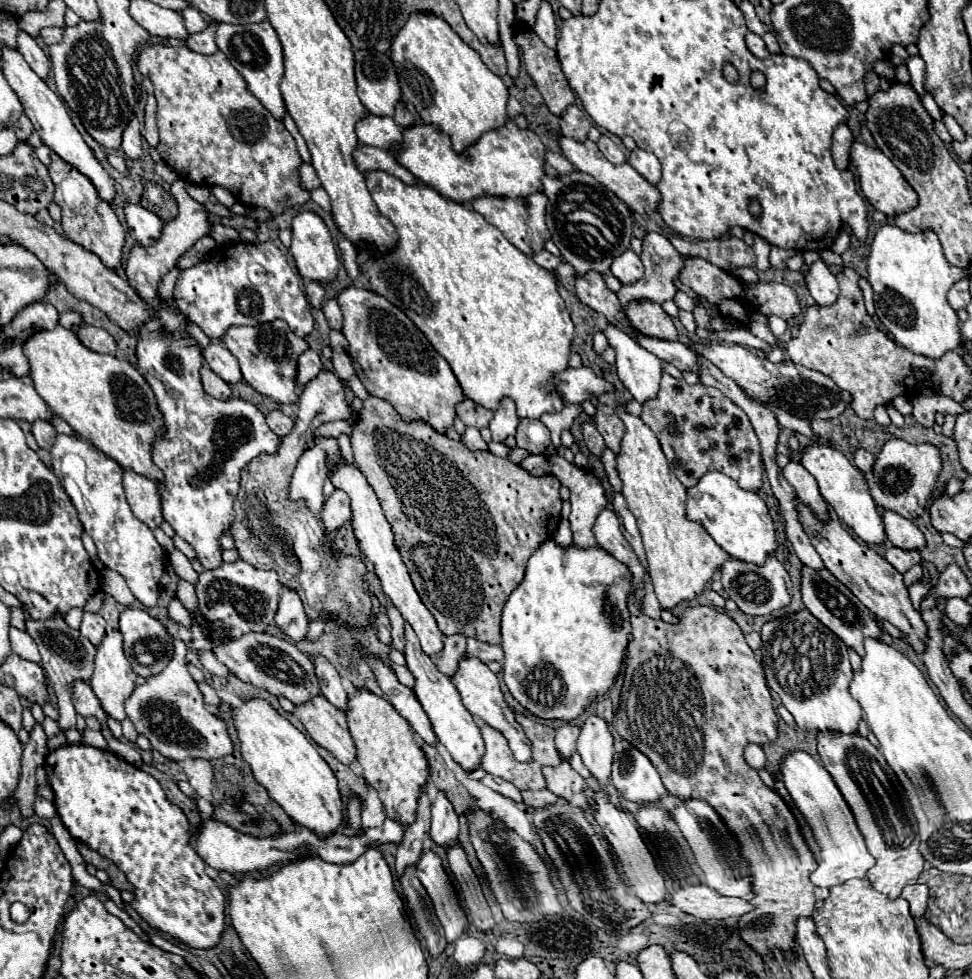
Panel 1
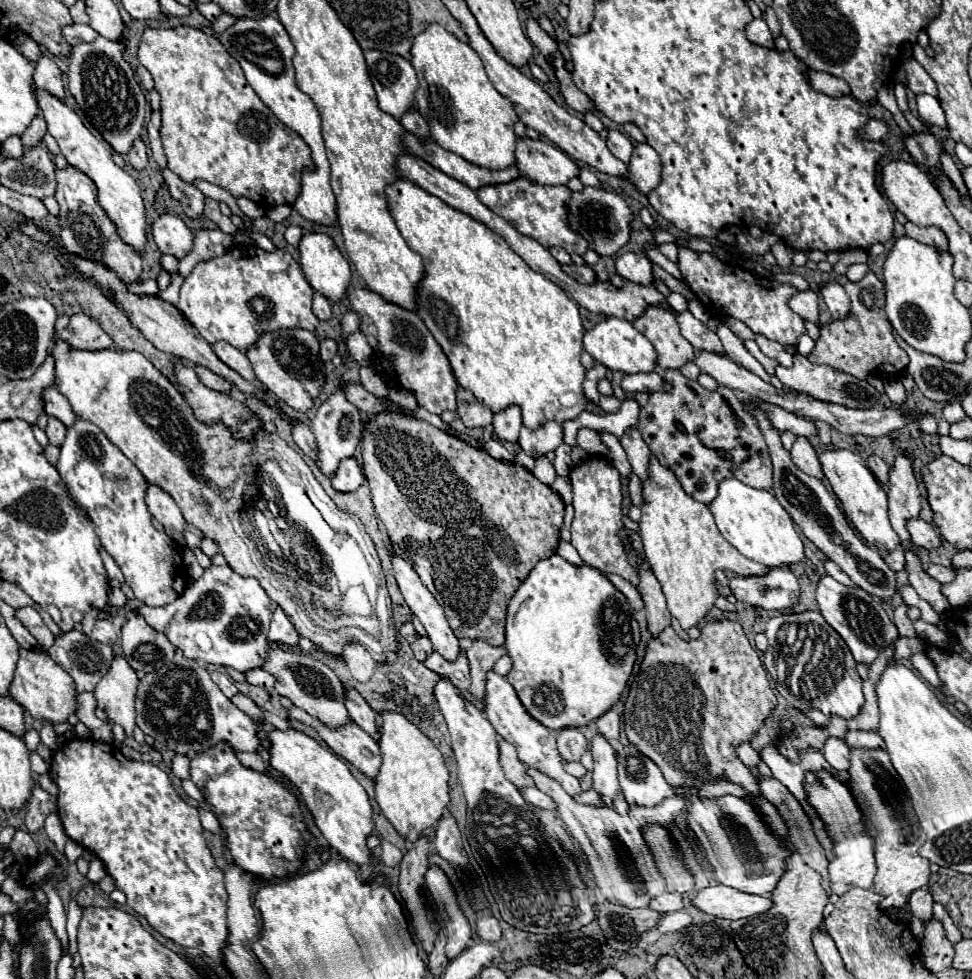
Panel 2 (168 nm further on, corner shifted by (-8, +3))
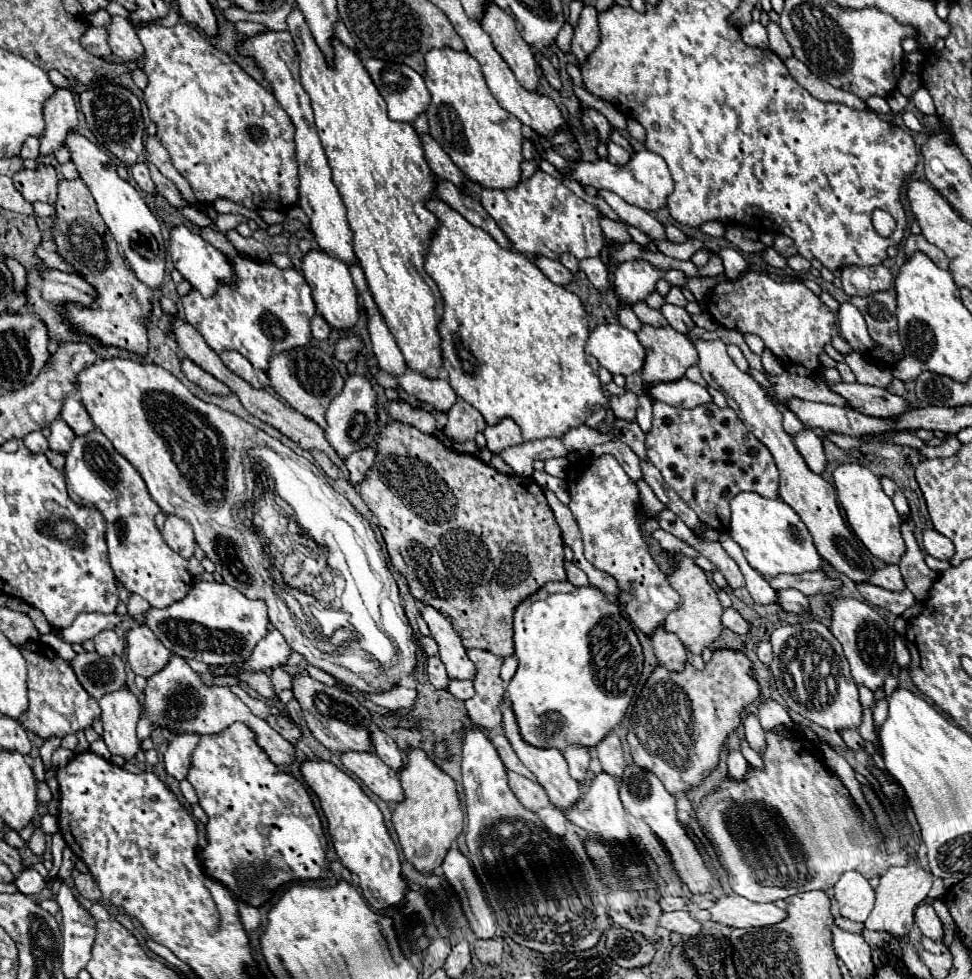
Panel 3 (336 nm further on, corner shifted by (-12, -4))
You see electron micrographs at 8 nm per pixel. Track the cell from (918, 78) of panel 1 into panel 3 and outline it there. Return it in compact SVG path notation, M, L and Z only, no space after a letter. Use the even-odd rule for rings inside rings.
M920 87L914 95L912 95L912 101L916 105L916 109L922 113L922 115L934 115L936 109L934 109L934 101L930 99L928 91L924 87Z

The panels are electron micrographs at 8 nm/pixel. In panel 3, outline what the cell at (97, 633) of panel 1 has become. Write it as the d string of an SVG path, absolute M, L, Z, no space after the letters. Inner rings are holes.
M100 631L94 637L94 643L96 643L96 651L106 657L122 655L122 651L124 651L124 639L116 631Z

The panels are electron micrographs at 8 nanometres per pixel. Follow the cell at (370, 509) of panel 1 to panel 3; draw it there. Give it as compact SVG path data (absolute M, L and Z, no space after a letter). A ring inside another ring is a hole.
M424 603L422 619L428 623L432 637L440 647L440 659L448 671L448 677L450 679L472 679L476 673L476 667L468 659L458 633L452 629L452 623L428 603Z

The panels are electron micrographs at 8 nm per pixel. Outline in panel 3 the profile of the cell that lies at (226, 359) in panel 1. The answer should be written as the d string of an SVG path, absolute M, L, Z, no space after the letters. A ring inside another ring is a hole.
M222 351L222 353L218 353L218 355L220 355L222 363L224 363L230 371L234 371L238 377L242 377L244 381L248 381L252 387L262 389L262 383L260 383L260 379L258 379L254 367L250 365L250 361L248 361L244 355L240 355L238 351Z

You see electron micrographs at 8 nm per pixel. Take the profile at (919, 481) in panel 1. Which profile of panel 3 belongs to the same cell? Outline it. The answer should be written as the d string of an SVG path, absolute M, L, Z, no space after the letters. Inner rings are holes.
M912 515L902 519L900 533L902 533L904 543L906 543L906 553L902 555L902 559L898 563L900 571L902 571L902 577L904 577L904 583L918 601L926 601L938 573L928 569L928 565L924 561L922 549L916 543L916 537L914 537L914 519L912 519Z

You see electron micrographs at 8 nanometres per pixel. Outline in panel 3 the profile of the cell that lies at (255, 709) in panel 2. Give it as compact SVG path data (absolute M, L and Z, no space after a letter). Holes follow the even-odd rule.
M268 715L268 717L266 717L266 723L268 723L272 729L276 729L286 741L294 741L294 739L300 737L298 725L292 723L290 719L282 717L282 715Z

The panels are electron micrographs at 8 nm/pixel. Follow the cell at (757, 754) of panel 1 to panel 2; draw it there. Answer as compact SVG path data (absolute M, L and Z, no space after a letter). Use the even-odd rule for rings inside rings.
M742 742L738 748L736 748L736 756L746 764L746 766L754 766L760 762L760 754L748 744L748 742Z

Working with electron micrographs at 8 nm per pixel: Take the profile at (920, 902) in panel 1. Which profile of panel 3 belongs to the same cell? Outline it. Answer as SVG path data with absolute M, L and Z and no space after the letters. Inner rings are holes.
M922 903L916 909L914 917L916 917L916 925L920 927L922 935L926 935L934 941L942 941L942 923L940 923L940 919L930 903Z

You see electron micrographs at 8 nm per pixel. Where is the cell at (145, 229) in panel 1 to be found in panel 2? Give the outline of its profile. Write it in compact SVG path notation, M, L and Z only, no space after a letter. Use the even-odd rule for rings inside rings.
M162 214L152 224L152 236L162 254L172 254L178 260L182 260L194 246L192 230L172 214Z

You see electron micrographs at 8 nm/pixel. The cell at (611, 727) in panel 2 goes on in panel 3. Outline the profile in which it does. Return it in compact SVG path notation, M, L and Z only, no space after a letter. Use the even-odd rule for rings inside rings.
M610 731L598 745L596 745L596 751L598 751L598 759L602 763L602 769L606 773L612 773L616 779L622 777L624 773L624 757L622 757L622 743L618 739L618 735L614 731Z

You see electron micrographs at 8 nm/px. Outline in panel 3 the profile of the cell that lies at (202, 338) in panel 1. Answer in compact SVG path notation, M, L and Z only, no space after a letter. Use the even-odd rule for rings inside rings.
M38 247L38 249L36 249L36 255L38 255L48 267L52 267L52 269L60 269L60 271L64 271L64 273L78 273L72 265L68 265L66 261L62 261L62 257L60 257L58 253L48 253L48 251L44 251L42 247Z

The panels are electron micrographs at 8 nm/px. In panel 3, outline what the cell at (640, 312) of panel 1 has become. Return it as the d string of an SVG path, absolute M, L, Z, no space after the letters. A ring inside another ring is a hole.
M642 325L642 329L638 331L638 339L646 347L646 361L642 369L644 385L682 379L686 369L698 363L694 343L682 333L676 333L670 325Z

